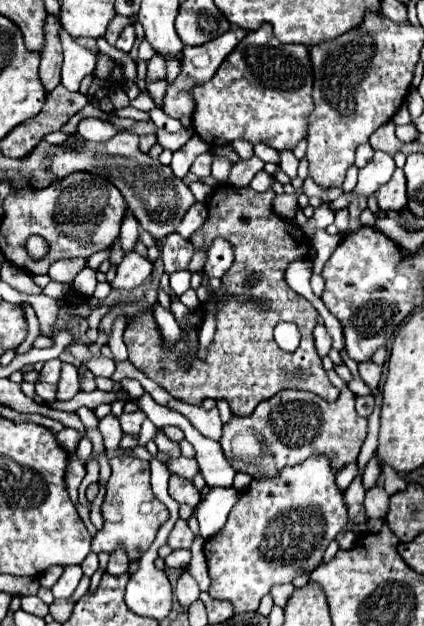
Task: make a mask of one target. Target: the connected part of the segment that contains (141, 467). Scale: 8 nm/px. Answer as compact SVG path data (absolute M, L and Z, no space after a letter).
M119 456L111 460L111 478L105 488L105 500L103 500L103 518L105 524L93 538L93 552L113 552L117 544L125 546L125 552L129 560L141 558L147 548L153 544L157 530L163 526L163 522L169 520L169 510L165 504L161 504L149 484L149 462L133 458L133 456Z

